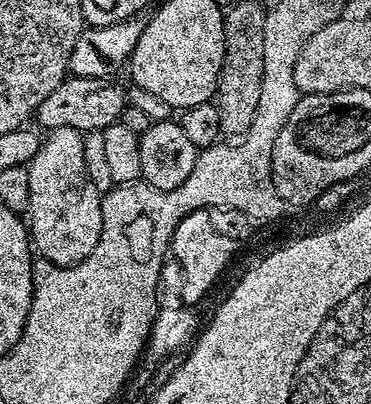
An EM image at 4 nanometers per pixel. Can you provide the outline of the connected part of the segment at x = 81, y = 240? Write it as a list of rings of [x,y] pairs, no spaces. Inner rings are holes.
[[[63,125],[51,130],[41,140],[38,151],[26,166],[26,228],[30,234],[30,245],[43,260],[52,265],[79,263],[94,249],[101,231],[100,197],[96,188],[88,182],[83,148],[80,130]]]

